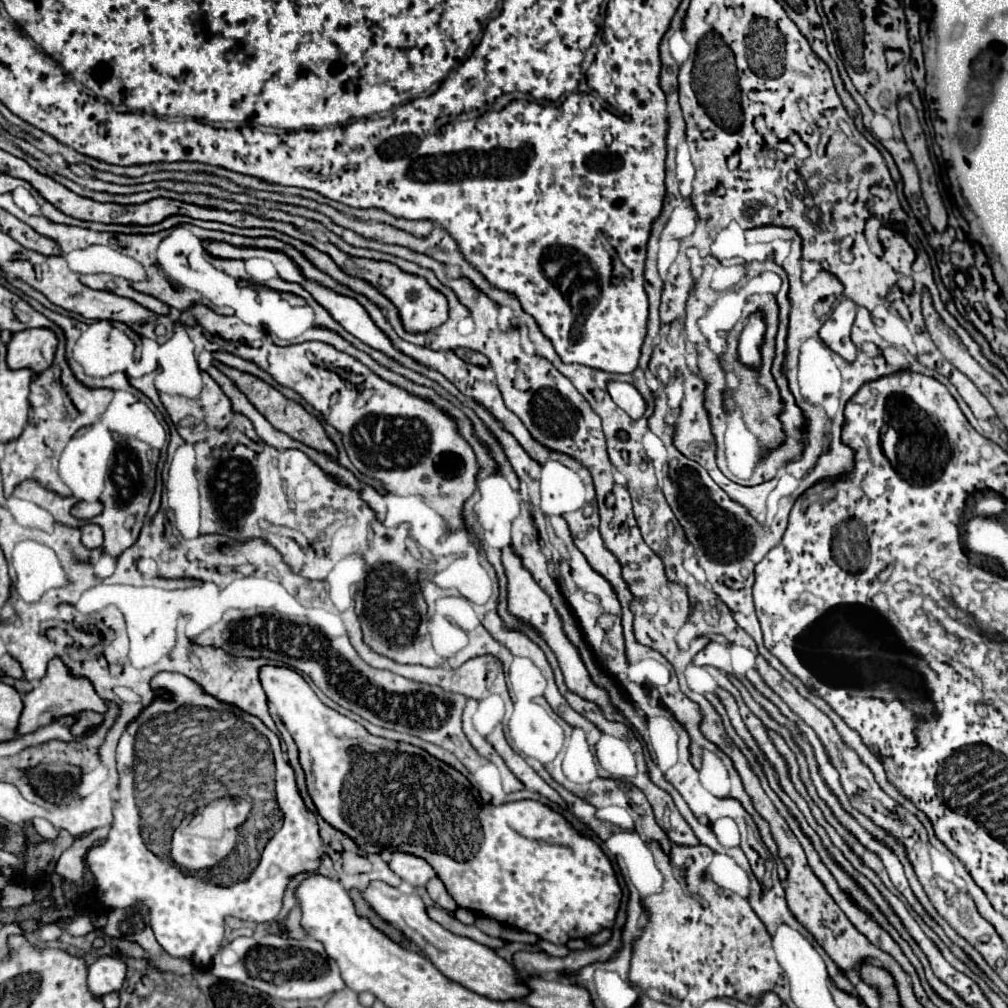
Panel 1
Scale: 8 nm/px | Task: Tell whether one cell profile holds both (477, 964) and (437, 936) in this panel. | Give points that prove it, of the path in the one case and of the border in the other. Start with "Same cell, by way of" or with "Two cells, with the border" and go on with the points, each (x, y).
Same cell, by way of (463, 945)

